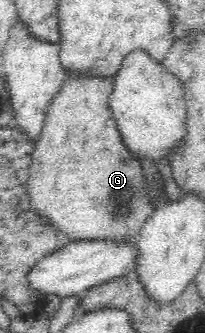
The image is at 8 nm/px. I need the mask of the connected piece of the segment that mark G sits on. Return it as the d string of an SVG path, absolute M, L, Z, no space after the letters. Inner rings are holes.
M75 70L66 71L66 78L61 83L60 88L53 94L54 98L48 102L46 106L46 114L44 114L43 125L39 137L35 140L35 147L32 153L32 164L30 167L30 176L28 182L28 195L30 195L30 202L32 207L40 213L46 215L50 219L51 226L56 227L56 231L62 230L68 233L70 240L78 241L80 239L95 239L108 238L110 239L127 239L130 235L138 236L145 218L154 210L147 205L147 198L145 198L144 185L142 185L142 168L139 159L136 155L128 149L126 143L122 140L122 135L116 126L116 121L111 114L109 108L108 96L112 92L112 78L104 76L104 74L89 74L89 72L75 72Z

